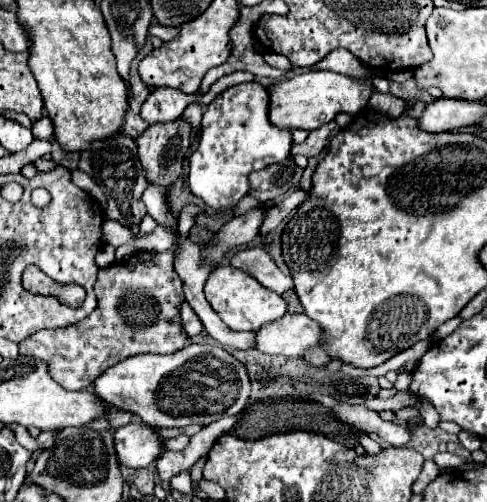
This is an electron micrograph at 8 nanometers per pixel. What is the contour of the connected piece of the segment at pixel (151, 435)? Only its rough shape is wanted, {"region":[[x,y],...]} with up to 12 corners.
{"region":[[135,420],[115,430],[121,466],[147,468],[165,446]]}

